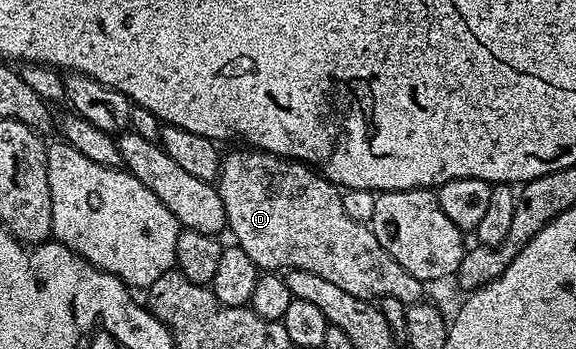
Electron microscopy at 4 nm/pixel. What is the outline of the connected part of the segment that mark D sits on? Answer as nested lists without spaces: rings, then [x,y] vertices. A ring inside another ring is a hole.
[[[241,150],[245,152],[225,152],[221,157],[221,172],[215,181],[217,192],[223,198],[225,223],[228,231],[233,231],[236,247],[241,248],[261,270],[303,270],[307,274],[319,274],[326,282],[355,294],[355,298],[376,301],[390,296],[399,298],[406,306],[422,299],[426,285],[419,278],[407,274],[375,238],[368,223],[347,215],[343,208],[342,193],[338,185],[314,170],[310,165],[287,156],[276,156],[270,152]]]

